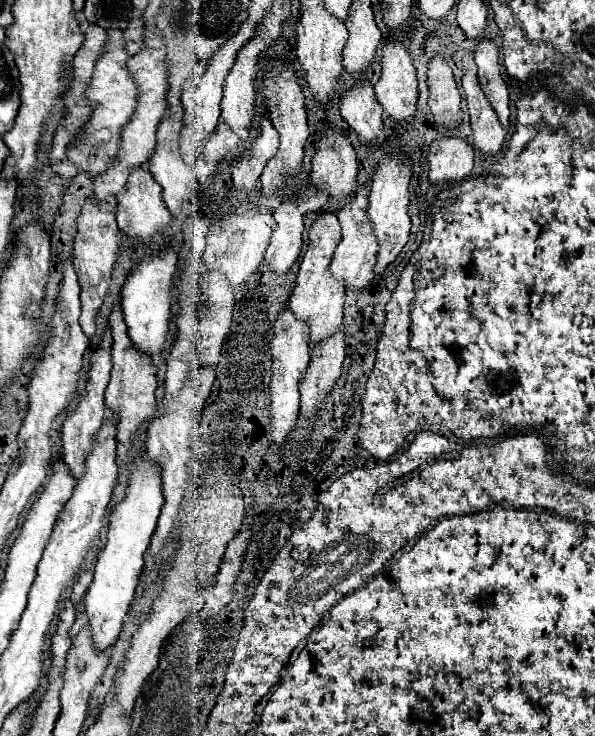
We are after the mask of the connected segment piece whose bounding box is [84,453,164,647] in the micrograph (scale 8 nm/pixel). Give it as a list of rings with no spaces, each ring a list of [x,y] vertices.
[[[140,453],[130,467],[126,497],[114,507],[114,513],[110,515],[108,545],[98,555],[94,567],[94,579],[84,597],[84,607],[92,625],[92,637],[96,637],[96,647],[110,647],[120,633],[120,625],[134,599],[138,575],[144,567],[144,553],[156,529],[162,503],[164,497],[160,491],[158,467],[152,467]]]

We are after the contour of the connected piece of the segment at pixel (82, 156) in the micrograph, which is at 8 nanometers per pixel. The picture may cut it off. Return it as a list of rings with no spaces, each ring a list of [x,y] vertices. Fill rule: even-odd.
[[[110,29],[108,47],[104,47],[104,55],[100,55],[100,59],[96,61],[92,87],[88,89],[88,99],[96,103],[96,111],[92,113],[92,119],[88,121],[88,127],[84,127],[80,139],[68,149],[68,159],[74,165],[78,165],[82,171],[88,171],[90,175],[104,173],[110,167],[112,159],[116,159],[120,149],[120,133],[138,107],[138,87],[130,77],[130,69],[128,69],[130,57],[132,55],[124,51],[122,31]]]

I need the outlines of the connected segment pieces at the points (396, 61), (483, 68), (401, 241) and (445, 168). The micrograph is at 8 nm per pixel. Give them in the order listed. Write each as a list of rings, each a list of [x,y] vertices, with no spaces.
[[[388,43],[382,53],[382,75],[374,85],[382,109],[400,123],[414,121],[418,83],[408,51],[402,43]]]
[[[484,39],[476,45],[474,53],[476,65],[478,65],[478,83],[488,97],[492,109],[496,111],[500,123],[504,129],[510,127],[510,99],[508,99],[508,87],[500,75],[500,63],[498,63],[498,47]]]
[[[392,155],[390,159],[386,157],[384,163],[376,167],[372,189],[370,189],[370,203],[366,209],[366,217],[372,223],[372,231],[378,239],[378,255],[376,255],[376,265],[374,273],[380,275],[402,251],[402,247],[408,243],[410,235],[410,217],[408,217],[408,183],[410,183],[410,169],[404,163],[404,155]]]
[[[456,137],[436,139],[430,145],[428,165],[430,165],[428,179],[434,185],[462,181],[470,175],[474,167],[474,149],[464,139]]]

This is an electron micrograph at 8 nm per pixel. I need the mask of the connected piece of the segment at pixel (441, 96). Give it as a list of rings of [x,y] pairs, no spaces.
[[[434,57],[428,69],[428,107],[434,115],[438,127],[456,129],[462,125],[462,111],[460,111],[460,91],[454,81],[452,69],[446,65],[444,59]]]

